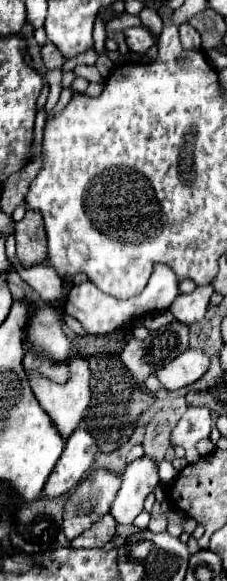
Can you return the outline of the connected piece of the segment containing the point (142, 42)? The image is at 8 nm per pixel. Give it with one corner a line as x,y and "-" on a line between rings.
130,27
124,31
124,37
128,49
134,53
146,53
154,45
152,35
144,27

